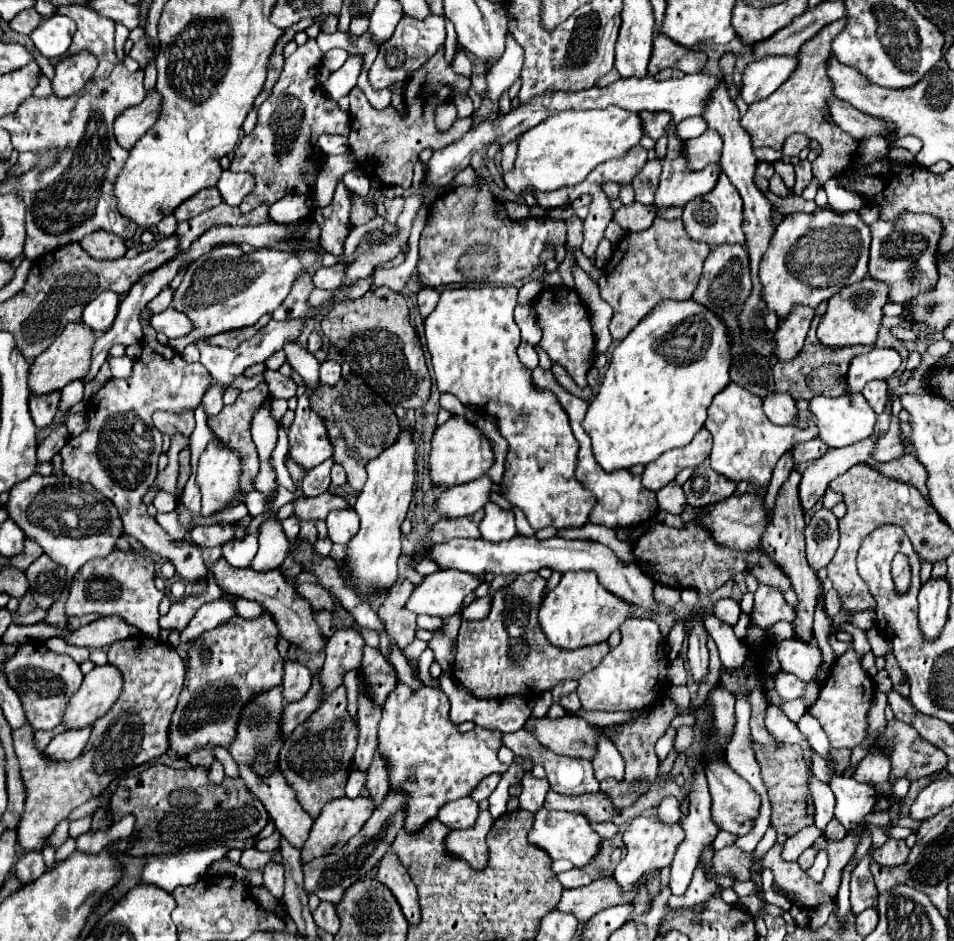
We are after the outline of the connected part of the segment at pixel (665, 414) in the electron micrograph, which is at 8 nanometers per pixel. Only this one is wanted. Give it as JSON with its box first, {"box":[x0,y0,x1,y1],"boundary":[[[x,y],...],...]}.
{"box":[582,299,732,471],"boundary":[[[694,299],[660,301],[654,311],[648,313],[614,349],[600,391],[590,403],[582,421],[582,427],[592,439],[592,449],[598,465],[604,471],[630,469],[632,465],[646,465],[652,459],[658,459],[660,453],[668,449],[684,447],[690,443],[694,435],[704,427],[706,409],[710,407],[714,395],[718,395],[730,383],[730,343],[732,339],[726,323],[708,307],[698,305]]]}

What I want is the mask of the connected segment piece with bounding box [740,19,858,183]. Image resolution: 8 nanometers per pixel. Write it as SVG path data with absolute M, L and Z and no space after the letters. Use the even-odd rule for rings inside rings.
M838 19L826 25L826 29L822 29L822 33L818 33L806 45L802 45L798 55L800 59L798 69L790 75L790 79L784 85L780 85L780 89L774 91L770 97L750 105L740 121L742 127L750 133L754 147L772 147L776 151L782 151L786 137L790 137L792 133L804 133L814 141L818 141L822 153L816 159L814 175L822 183L830 177L840 175L850 165L852 153L856 153L858 149L858 141L850 139L842 129L838 129L838 125L834 125L834 121L830 121L830 107L828 107L830 99L834 97L834 85L826 73L826 65L828 65L826 61L834 55L832 41L842 33L844 25L846 19Z

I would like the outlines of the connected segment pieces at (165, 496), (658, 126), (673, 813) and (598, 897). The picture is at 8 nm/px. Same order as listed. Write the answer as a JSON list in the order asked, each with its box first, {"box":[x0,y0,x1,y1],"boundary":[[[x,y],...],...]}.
[{"box":[153,491,177,513],"boundary":[[[160,491],[155,497],[153,505],[158,513],[168,513],[175,510],[177,500],[172,494],[166,491]]]},{"box":[640,111,672,141],"boundary":[[[642,111],[640,117],[642,117],[642,125],[644,125],[644,129],[646,129],[646,135],[652,137],[654,141],[658,141],[658,139],[664,135],[666,125],[672,121],[670,113],[666,113],[666,111],[662,111],[662,113]]]},{"box":[658,797,680,823],"boundary":[[[664,797],[658,807],[658,817],[668,823],[678,823],[680,819],[680,803],[676,797]]]},{"box":[556,871,660,923],"boundary":[[[650,871],[644,877],[640,877],[632,889],[624,891],[620,887],[620,883],[616,881],[614,875],[610,877],[602,877],[598,881],[592,881],[586,887],[578,887],[578,889],[570,889],[562,893],[562,901],[558,903],[556,909],[562,911],[570,911],[578,917],[578,921],[586,923],[590,917],[594,917],[598,911],[612,907],[612,905],[624,905],[624,903],[632,903],[638,889],[642,885],[648,885],[648,881],[652,877],[656,877],[660,871]]]}]

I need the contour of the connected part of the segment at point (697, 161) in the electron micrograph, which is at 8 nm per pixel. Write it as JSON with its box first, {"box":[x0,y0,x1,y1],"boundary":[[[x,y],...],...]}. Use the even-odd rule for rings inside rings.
{"box":[686,129,722,169],"boundary":[[[706,129],[700,137],[686,141],[690,169],[704,169],[710,163],[720,163],[722,139],[714,129]]]}

